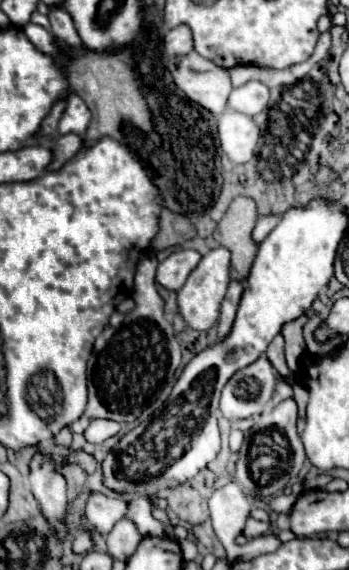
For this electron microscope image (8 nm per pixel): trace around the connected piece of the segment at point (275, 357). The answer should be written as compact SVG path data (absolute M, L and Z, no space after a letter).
M277 334L277 336L273 338L273 342L269 344L269 348L267 348L267 358L269 358L269 362L273 364L273 368L275 368L283 378L287 378L287 380L289 380L291 372L289 372L289 368L287 368L287 364L285 364L283 348L285 348L283 336L281 336L281 334Z

